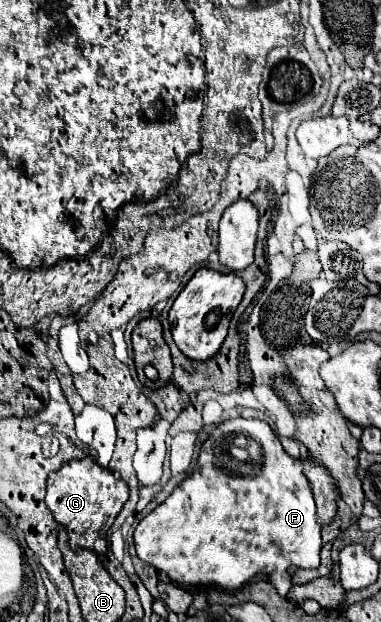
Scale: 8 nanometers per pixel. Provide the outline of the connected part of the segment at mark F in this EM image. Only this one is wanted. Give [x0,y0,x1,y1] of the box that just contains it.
[133,419,321,597]

